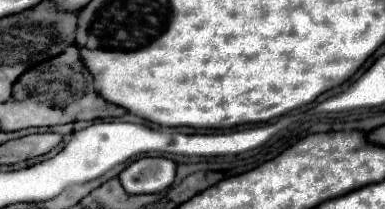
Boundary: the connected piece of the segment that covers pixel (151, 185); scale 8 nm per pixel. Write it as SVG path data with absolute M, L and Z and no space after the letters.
M143 157L119 173L127 193L157 193L167 189L175 179L175 163L165 157Z

